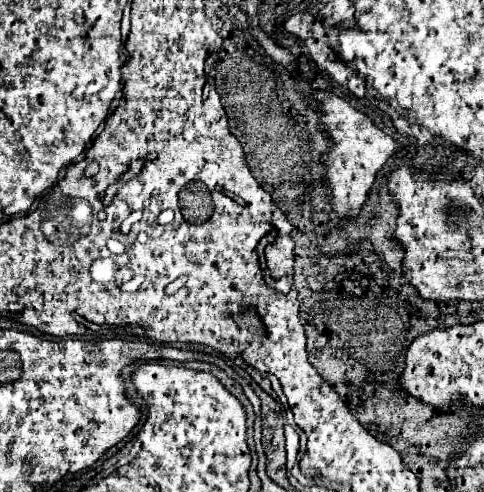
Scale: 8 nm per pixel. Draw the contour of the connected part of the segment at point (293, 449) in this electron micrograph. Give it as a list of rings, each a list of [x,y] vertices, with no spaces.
[[[285,426],[285,438],[287,438],[287,466],[291,468],[295,464],[295,456],[299,450],[299,434],[291,426]]]

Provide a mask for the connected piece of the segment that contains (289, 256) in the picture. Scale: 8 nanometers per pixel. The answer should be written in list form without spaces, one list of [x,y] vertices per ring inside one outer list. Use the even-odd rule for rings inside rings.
[[[279,236],[275,242],[265,246],[265,258],[267,258],[267,268],[271,272],[271,278],[281,280],[293,276],[293,240],[289,236]]]

